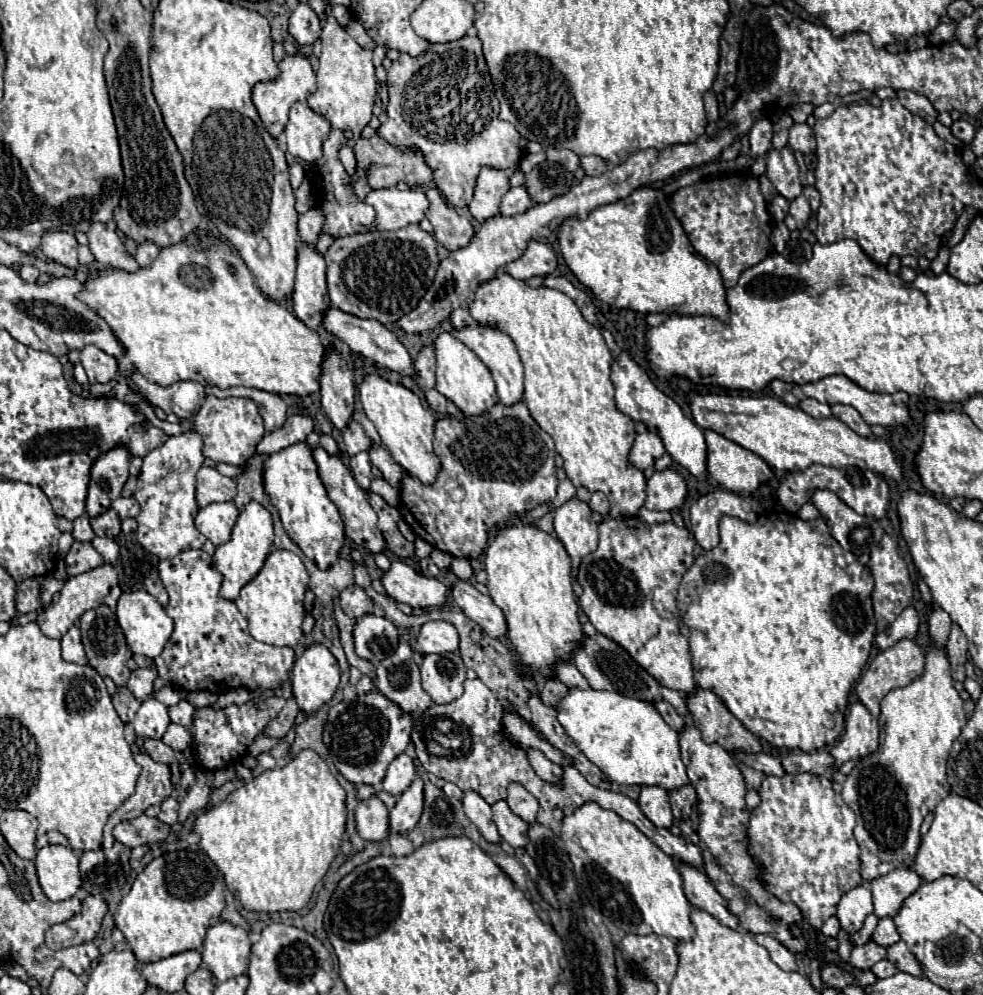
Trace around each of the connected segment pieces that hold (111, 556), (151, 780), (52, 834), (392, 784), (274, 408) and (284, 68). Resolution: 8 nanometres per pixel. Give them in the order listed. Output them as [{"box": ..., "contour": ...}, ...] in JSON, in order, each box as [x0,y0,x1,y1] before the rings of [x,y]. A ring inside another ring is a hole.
[{"box":[91,537,119,563],"contour":[[[95,537],[91,541],[91,545],[103,555],[103,559],[107,563],[115,563],[117,561],[117,557],[119,557],[119,545],[113,539],[109,539],[109,537]]]},{"box":[103,753,173,847],"contour":[[[137,753],[135,761],[143,767],[143,773],[137,781],[137,791],[109,817],[103,835],[103,847],[111,847],[115,843],[111,831],[117,823],[121,821],[129,821],[133,817],[143,815],[143,811],[151,805],[157,805],[161,801],[165,801],[171,791],[173,791],[173,783],[171,783],[171,771],[169,765],[165,763],[155,763],[147,753]]]},{"box":[35,831,67,849],"contour":[[[49,831],[49,833],[41,835],[41,837],[37,837],[35,847],[37,847],[37,849],[41,849],[41,847],[45,847],[47,843],[59,843],[59,845],[67,845],[67,839],[65,839],[61,833],[57,833],[57,831]]]},{"box":[383,753,415,797],"contour":[[[403,753],[387,767],[383,789],[393,797],[399,797],[403,791],[409,789],[413,779],[415,779],[415,761]]]},{"box":[213,387,287,431],"contour":[[[213,387],[213,395],[215,397],[251,397],[261,405],[261,415],[265,421],[265,429],[267,431],[275,431],[279,427],[283,427],[285,419],[287,419],[287,405],[283,403],[283,399],[277,393],[269,393],[269,391],[259,391],[259,389],[247,389],[247,387],[231,387],[231,389],[217,389]]]},{"box":[253,55,315,137],"contour":[[[287,55],[281,63],[281,73],[277,79],[271,79],[271,81],[263,81],[263,83],[257,83],[253,87],[253,105],[257,107],[257,113],[265,125],[265,129],[269,131],[271,137],[279,137],[287,125],[287,119],[289,119],[289,107],[297,101],[305,101],[313,91],[315,91],[315,71],[311,69],[311,63],[307,57],[303,55]]]}]

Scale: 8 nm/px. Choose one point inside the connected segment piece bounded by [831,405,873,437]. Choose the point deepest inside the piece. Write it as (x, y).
(848, 415)

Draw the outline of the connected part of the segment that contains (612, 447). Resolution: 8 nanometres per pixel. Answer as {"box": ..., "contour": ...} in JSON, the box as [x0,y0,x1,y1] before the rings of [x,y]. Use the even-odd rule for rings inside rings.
{"box":[469,273,645,517],"contour":[[[497,273],[491,281],[481,283],[475,299],[469,303],[471,317],[483,327],[497,327],[509,335],[521,355],[525,367],[525,397],[523,401],[529,407],[531,417],[537,425],[547,431],[557,447],[557,453],[563,457],[563,469],[575,487],[587,487],[591,493],[601,491],[611,503],[611,517],[633,517],[639,507],[645,503],[645,477],[639,469],[629,465],[629,451],[635,439],[633,421],[617,411],[613,399],[611,373],[611,351],[605,345],[605,339],[597,327],[587,323],[573,303],[571,297],[557,289],[549,287],[529,287],[525,281],[513,279],[507,273]]]}

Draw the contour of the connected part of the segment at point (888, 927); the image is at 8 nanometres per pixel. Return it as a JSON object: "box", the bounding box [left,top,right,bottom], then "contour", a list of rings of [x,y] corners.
{"box":[873,917,901,947],"contour":[[[885,917],[885,919],[879,919],[875,931],[873,931],[873,941],[881,947],[891,947],[893,943],[897,943],[901,937],[897,933],[897,927],[893,923],[891,917]]]}

